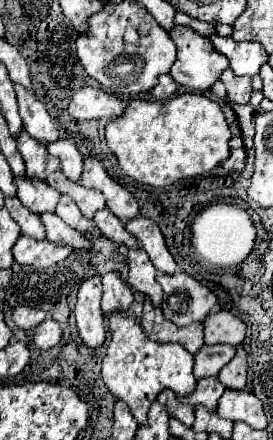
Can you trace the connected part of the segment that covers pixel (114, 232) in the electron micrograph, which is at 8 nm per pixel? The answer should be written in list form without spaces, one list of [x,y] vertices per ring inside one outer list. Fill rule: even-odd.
[[[105,208],[105,210],[99,210],[93,220],[95,220],[97,228],[101,230],[101,234],[103,234],[105,238],[113,240],[115,244],[125,244],[125,246],[131,248],[131,250],[137,248],[137,240],[125,230],[123,222],[121,222],[119,218],[115,218],[107,208]]]

